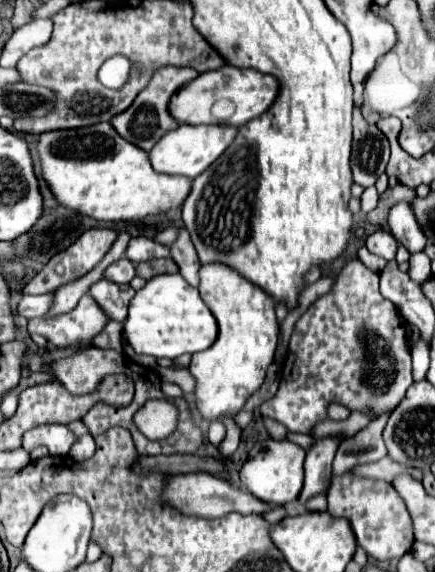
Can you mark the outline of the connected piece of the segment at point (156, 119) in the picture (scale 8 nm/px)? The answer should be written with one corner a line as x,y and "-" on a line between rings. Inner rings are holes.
177,66
157,68
157,70
153,72
147,88
135,98
135,102
133,102
125,112
117,114
117,116
111,120
113,128
115,128
125,140
129,140
131,144
135,144
135,146
139,146
141,150
149,152
163,134
167,134
169,130
173,130
173,128
179,126
179,124
169,116
169,112
167,112
169,98
171,98
173,92
177,92
181,86
185,86
187,82
191,82
197,74
199,74
199,72
197,72
195,68
187,68
187,66
183,66
183,68
177,68

